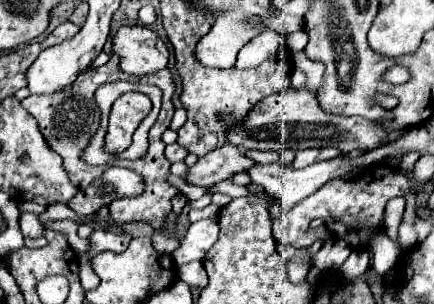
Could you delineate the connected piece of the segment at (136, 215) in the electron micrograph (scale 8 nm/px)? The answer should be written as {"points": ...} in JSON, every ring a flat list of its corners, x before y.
{"points":[[168,69,162,71,162,113,158,117,158,121,154,123,152,131,150,131,150,149,148,149,148,155,136,163,128,163,124,161,124,167,136,171,138,175,142,175,144,179,145,190,141,195,136,197,120,197,116,198,109,205,110,218,116,223,132,223,132,221,148,221,154,228,154,235,152,237,153,247,160,253,167,253,170,255,176,247,178,247,178,241,174,237,167,237,162,231,166,228,164,223,166,215,172,211,172,199,178,195,178,189,172,187,168,183,168,173,170,173,170,161,164,157,164,141,162,141,162,133,168,129,170,121,172,121,172,115,174,115,174,103,172,103,172,97,174,97,174,91,176,91,176,83,172,79,172,73]]}

